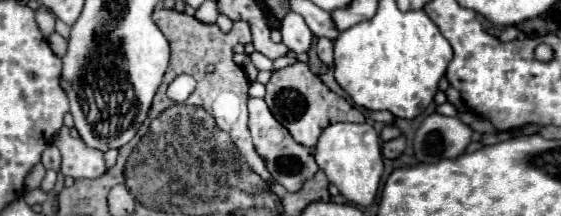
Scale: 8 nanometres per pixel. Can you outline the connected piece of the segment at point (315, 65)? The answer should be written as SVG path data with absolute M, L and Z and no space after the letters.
M311 48L307 54L309 54L309 62L307 62L307 64L309 64L311 72L315 72L317 76L321 76L321 74L325 74L325 72L329 70L329 66L325 66L325 64L319 60L319 56L317 56L317 52L315 52L313 48Z

